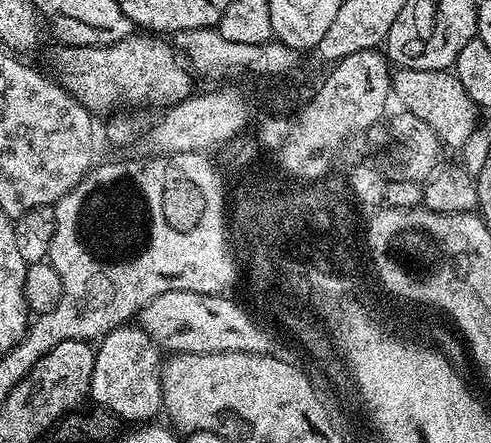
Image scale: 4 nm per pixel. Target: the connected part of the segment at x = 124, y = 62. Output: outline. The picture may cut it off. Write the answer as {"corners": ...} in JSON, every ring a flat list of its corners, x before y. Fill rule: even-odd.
{"corners":[[134,33,128,39,119,41,110,47,78,47,70,45,57,55,56,82,60,83,69,94,76,97,78,103,88,107,90,112,109,111,120,103,169,103,176,105,182,99,194,94,194,76,187,70,186,64,175,54,168,42,161,42,157,37,143,33]]}

